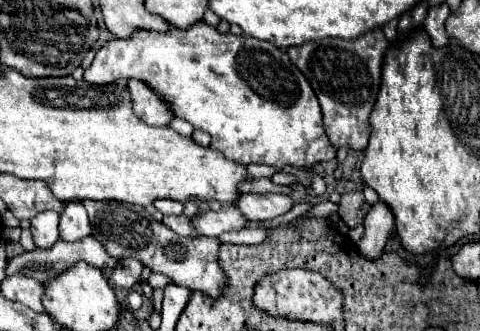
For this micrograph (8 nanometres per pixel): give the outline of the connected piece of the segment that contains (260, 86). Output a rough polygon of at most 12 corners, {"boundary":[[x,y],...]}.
{"boundary":[[206,23],[98,49],[238,163],[336,159],[288,53]]}

